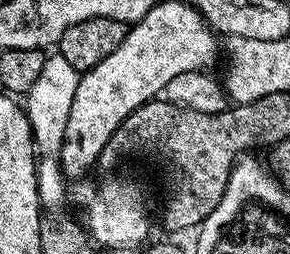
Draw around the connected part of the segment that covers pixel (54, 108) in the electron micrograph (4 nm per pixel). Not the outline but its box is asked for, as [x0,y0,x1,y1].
[23,59,81,210]

